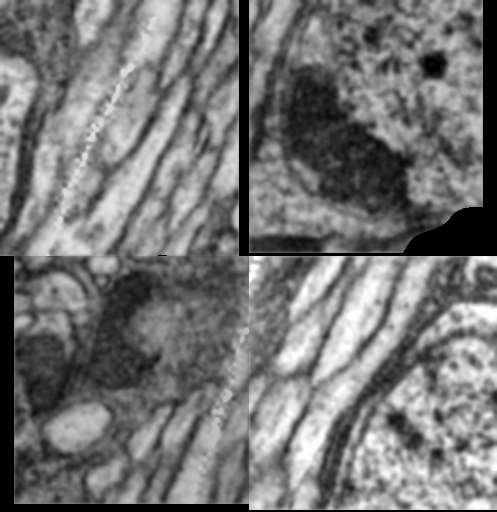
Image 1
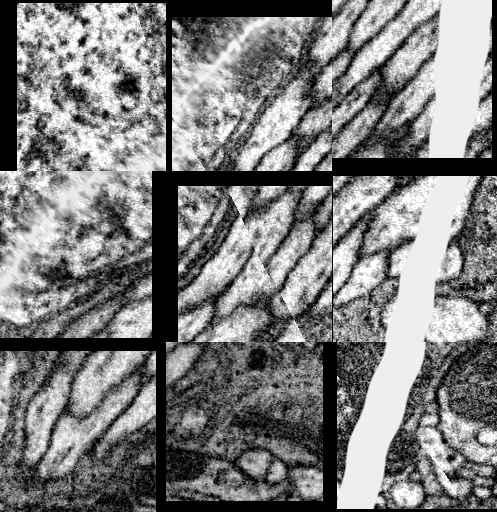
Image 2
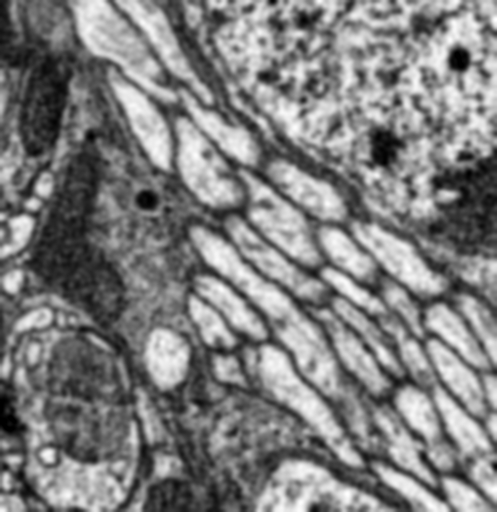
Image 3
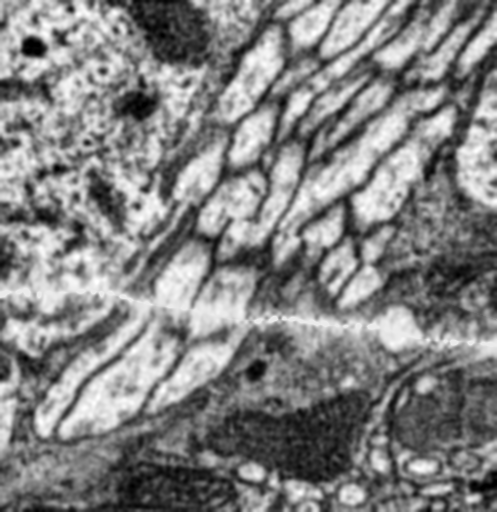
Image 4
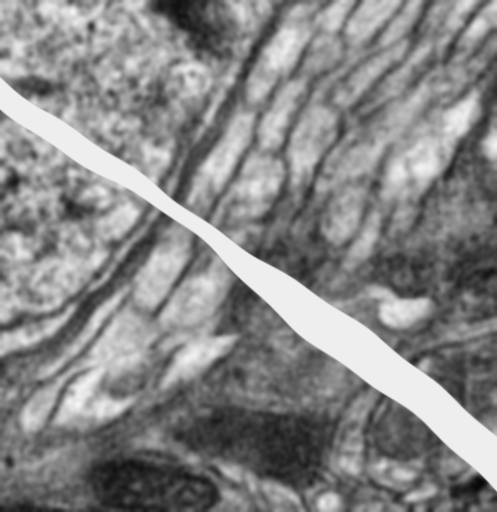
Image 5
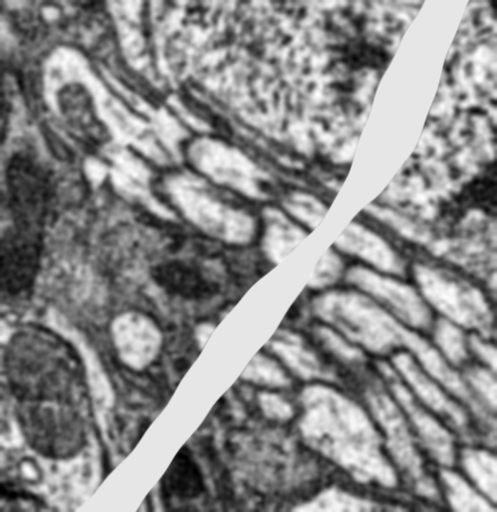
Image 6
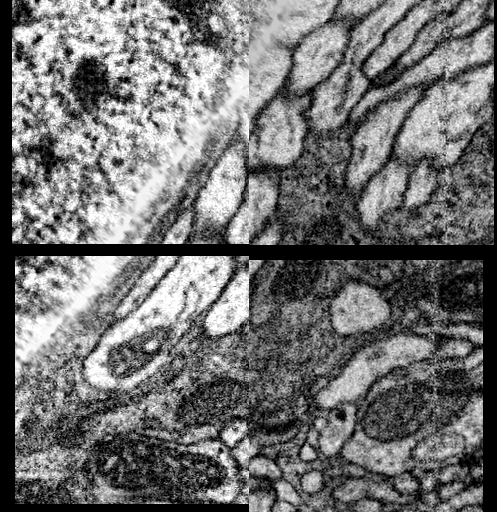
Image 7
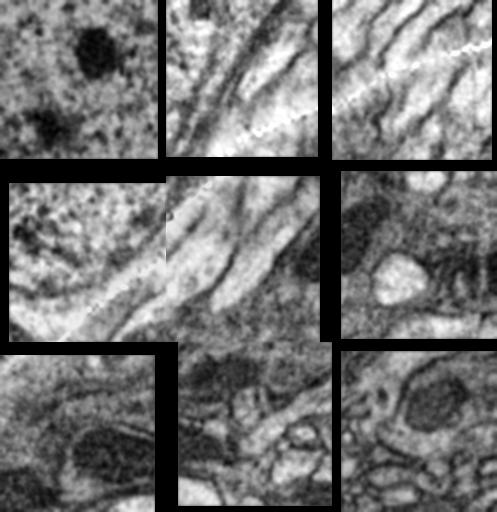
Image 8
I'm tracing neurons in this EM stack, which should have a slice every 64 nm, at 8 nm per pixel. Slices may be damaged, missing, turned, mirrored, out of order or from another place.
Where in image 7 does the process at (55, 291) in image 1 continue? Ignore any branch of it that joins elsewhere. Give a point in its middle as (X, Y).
(342, 420)

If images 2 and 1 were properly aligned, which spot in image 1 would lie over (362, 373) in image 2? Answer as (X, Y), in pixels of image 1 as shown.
(120, 349)

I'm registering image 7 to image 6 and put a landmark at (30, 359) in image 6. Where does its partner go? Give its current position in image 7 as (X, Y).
(388, 417)

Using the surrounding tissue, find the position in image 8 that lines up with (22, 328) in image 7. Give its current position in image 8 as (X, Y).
(27, 314)

